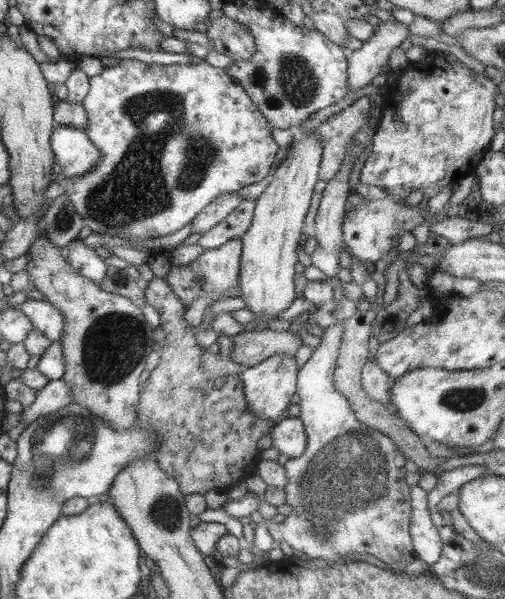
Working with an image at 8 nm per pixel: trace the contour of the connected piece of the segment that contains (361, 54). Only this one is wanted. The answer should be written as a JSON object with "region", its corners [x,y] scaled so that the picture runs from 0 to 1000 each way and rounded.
{"region":[[[752,35],[739,45],[737,60],[713,80],[687,87],[687,129],[693,154],[725,144],[766,110],[768,92],[810,60],[804,40]]]}

